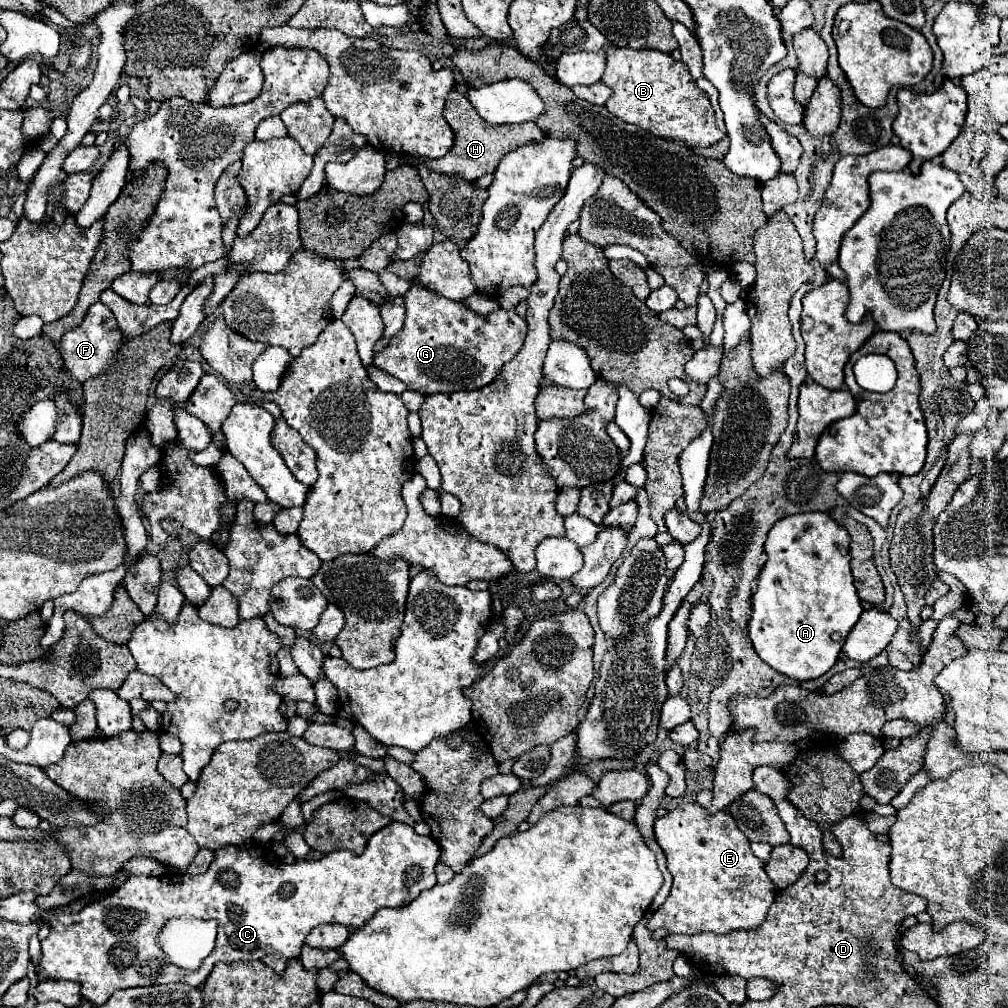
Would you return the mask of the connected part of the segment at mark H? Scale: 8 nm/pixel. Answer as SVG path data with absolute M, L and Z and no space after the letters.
M453 89L453 93L449 93L443 115L455 131L455 145L449 151L449 155L445 155L441 159L421 159L421 161L425 161L425 165L437 173L459 175L459 177L469 179L469 181L475 181L485 173L493 173L497 169L499 161L505 157L505 153L517 149L521 145L541 143L545 139L545 135L541 133L541 129L533 121L527 121L521 125L491 125L491 123L483 121L477 115L477 111L471 107L471 103L455 89Z

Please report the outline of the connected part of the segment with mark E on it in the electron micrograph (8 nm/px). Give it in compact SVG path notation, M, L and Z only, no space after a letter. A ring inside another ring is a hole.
M681 803L665 817L655 821L655 839L667 855L667 869L673 875L673 887L667 901L651 915L651 929L667 929L677 935L695 933L729 933L735 929L757 929L775 899L775 885L763 869L763 861L757 859L749 847L749 839L737 829L735 819L727 811L709 815L697 803Z

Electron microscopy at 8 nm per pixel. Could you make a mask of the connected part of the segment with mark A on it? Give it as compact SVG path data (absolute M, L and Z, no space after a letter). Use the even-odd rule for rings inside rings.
M819 511L817 513L799 513L799 515L783 517L773 525L773 529L769 531L767 541L765 541L765 553L767 553L767 563L761 569L757 591L751 597L753 613L751 613L751 621L749 621L749 639L753 643L753 649L767 665L771 665L775 671L779 671L779 673L783 673L783 675L787 675L791 679L797 679L797 681L817 679L817 677L821 677L823 673L827 673L835 665L849 631L853 629L853 625L857 623L857 619L859 619L859 615L863 611L861 601L859 601L859 597L855 593L855 587L853 587L853 577L851 577L851 567L849 567L849 561L851 561L851 555L849 555L849 533L845 531L845 527L835 523L829 517L829 513L819 513Z

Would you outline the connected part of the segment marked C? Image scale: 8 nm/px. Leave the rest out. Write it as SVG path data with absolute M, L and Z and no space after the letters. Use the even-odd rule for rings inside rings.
M393 821L389 823L387 827L383 827L381 831L377 831L365 851L357 857L355 853L349 853L349 851L333 851L333 853L327 853L325 857L321 857L319 861L315 863L295 863L295 865L285 865L281 861L275 861L277 857L269 857L269 849L267 847L253 847L251 851L243 851L243 849L237 849L233 845L225 845L221 847L219 851L215 851L215 861L209 865L209 869L203 873L203 875L181 875L181 873L165 873L163 877L143 877L143 875L131 875L117 891L115 895L103 899L101 903L93 903L93 905L87 905L83 907L78 913L63 913L59 910L55 910L53 914L47 911L47 919L49 921L49 927L51 927L51 933L47 935L47 939L43 939L43 949L41 949L41 959L39 963L35 965L35 969L45 977L45 979L65 979L65 981L77 981L81 983L81 997L85 997L87 1001L95 1003L95 1005L103 1005L107 1003L107 999L113 995L113 991L117 989L127 989L127 987L143 987L143 985L159 985L159 983L189 983L191 987L201 987L209 973L213 971L213 967L219 963L219 961L225 961L225 963L233 963L233 961L243 961L243 963L249 963L249 961L263 961L267 963L273 971L277 973L283 973L283 969L287 967L287 961L293 959L293 957L299 957L301 953L301 947L305 943L305 937L309 935L309 931L317 925L323 925L323 923L341 923L341 925L347 925L347 927L355 927L359 929L377 909L381 907L401 907L401 905L409 905L413 899L417 899L417 895L425 889L431 889L435 883L437 883L437 877L435 877L435 865L439 861L439 845L435 843L433 837L421 837L413 831L413 827L405 825L405 823L399 823L399 821ZM177 915L197 915L197 917L203 917L203 919L217 919L221 923L221 931L217 935L217 947L213 951L213 955L209 955L209 959L205 959L205 963L201 965L199 971L185 971L185 969L179 969L179 967L169 967L169 963L165 963L165 955L163 951L159 949L157 945L157 933L161 931L163 923L177 917Z

